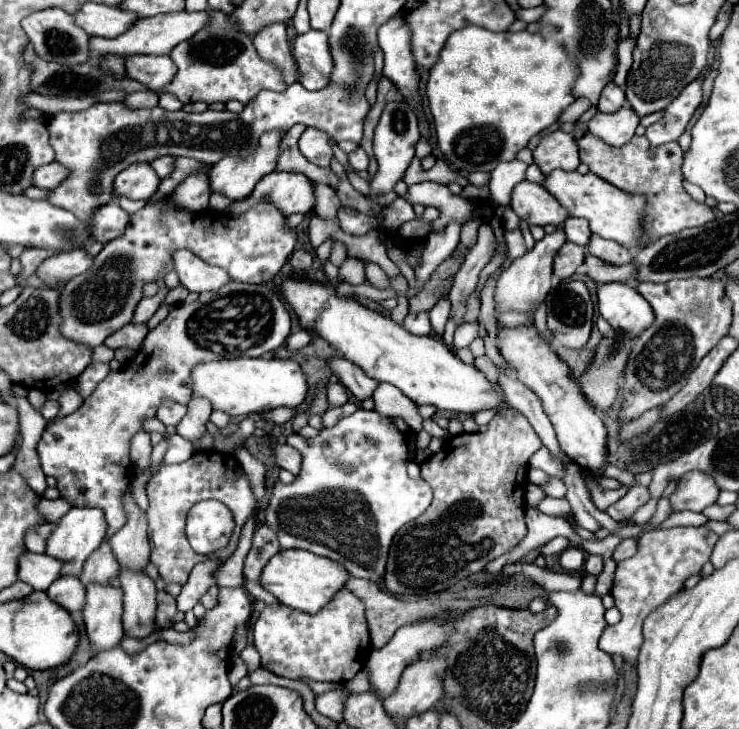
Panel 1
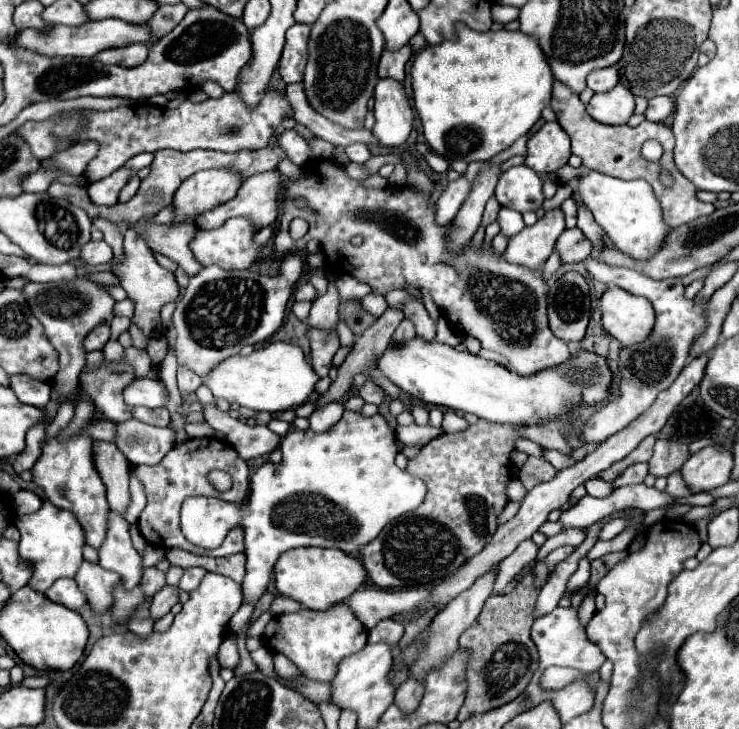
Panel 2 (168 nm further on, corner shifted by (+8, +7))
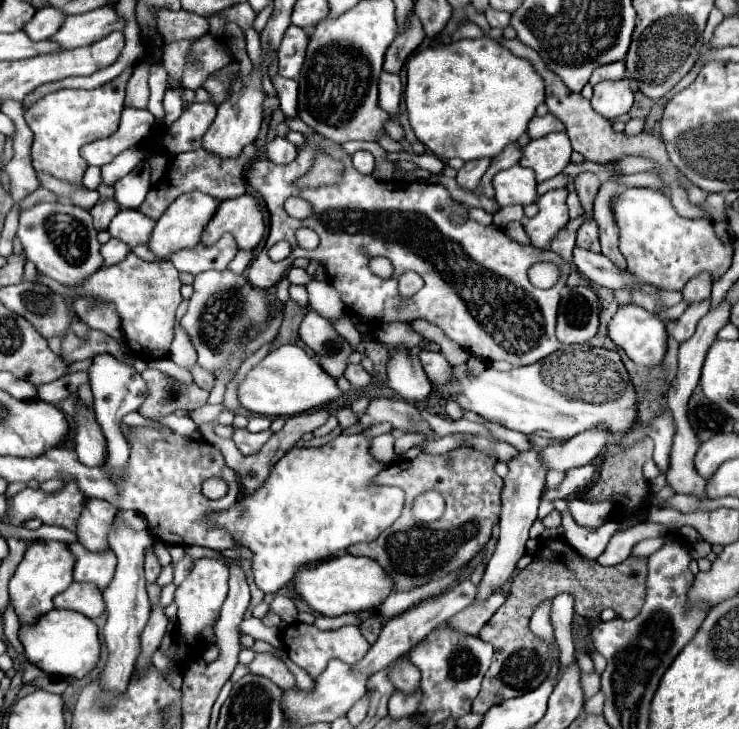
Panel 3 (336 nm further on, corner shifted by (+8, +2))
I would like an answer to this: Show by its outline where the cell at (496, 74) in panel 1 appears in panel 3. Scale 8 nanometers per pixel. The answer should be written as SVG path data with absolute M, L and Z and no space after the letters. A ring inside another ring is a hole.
M488 36L478 40L458 40L436 48L420 48L408 60L408 82L404 102L410 126L416 138L428 146L438 158L476 160L484 156L498 156L506 144L516 142L528 128L536 106L544 102L544 82L534 72L532 64L514 56L504 46Z

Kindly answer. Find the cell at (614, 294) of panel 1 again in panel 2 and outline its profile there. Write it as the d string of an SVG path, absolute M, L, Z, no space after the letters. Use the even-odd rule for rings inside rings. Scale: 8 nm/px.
M608 287L604 291L600 313L604 329L626 347L646 339L654 327L652 303L620 287Z

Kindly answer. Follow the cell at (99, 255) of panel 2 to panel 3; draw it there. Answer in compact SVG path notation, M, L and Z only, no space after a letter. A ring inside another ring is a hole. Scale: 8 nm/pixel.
M110 238L110 242L102 244L102 248L100 248L100 254L104 256L104 264L106 266L120 264L128 256L128 252L130 252L128 244L124 244L124 242L116 240L116 238Z

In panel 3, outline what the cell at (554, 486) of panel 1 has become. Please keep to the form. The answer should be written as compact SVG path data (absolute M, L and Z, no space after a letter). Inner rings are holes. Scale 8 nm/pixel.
M536 450L518 452L518 456L514 456L508 462L508 474L504 478L504 488L502 488L502 512L500 512L498 546L496 546L492 558L488 560L486 572L480 580L480 584L478 584L476 600L484 600L486 596L500 590L508 582L512 572L516 570L516 562L526 554L528 532L530 532L534 520L538 518L536 514L538 514L540 496L542 496L542 490L544 490L544 478L546 478L546 470L544 470L544 464L542 464Z

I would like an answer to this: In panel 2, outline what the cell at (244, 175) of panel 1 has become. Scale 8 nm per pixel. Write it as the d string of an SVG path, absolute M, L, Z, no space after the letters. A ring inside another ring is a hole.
M208 169L188 177L174 195L176 219L182 221L190 215L200 215L232 197L242 185L242 175L232 169Z

